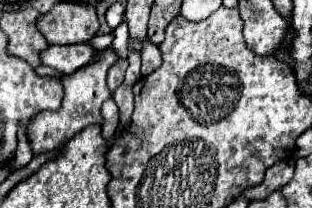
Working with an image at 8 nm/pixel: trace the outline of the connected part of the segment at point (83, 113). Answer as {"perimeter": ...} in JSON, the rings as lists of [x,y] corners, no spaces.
{"perimeter":[[[109,48],[99,52],[99,58],[93,60],[89,66],[77,70],[75,74],[69,74],[63,78],[65,86],[65,98],[63,106],[57,112],[43,112],[35,116],[29,124],[29,140],[33,154],[41,154],[53,148],[63,146],[67,140],[71,140],[75,134],[79,134],[87,126],[101,126],[103,116],[101,116],[101,102],[105,102],[112,97],[112,92],[107,87],[107,70],[111,64],[115,64],[117,54]]]}

